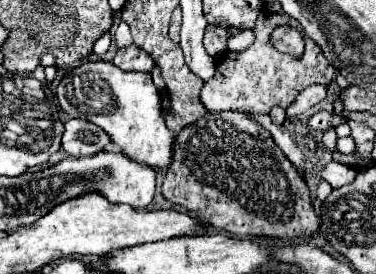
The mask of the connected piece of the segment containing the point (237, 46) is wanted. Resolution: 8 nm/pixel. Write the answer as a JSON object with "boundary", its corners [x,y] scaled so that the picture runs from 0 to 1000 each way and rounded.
{"boundary":[[[638,109],[606,139],[606,182],[638,190],[644,175],[660,175],[670,153],[676,153],[676,117],[670,109]]]}

